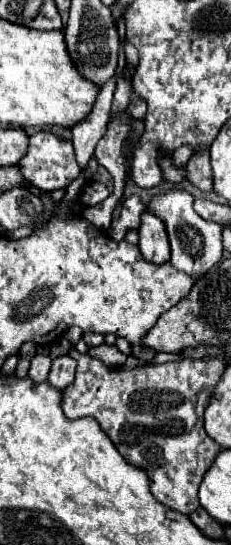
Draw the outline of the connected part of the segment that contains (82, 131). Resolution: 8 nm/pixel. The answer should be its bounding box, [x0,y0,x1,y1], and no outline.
[71,72,125,170]

